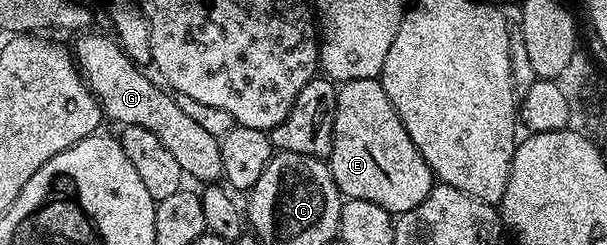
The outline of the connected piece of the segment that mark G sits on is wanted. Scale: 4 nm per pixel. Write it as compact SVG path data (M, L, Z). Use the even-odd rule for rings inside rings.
M83 34L78 37L80 39L76 42L75 48L73 47L73 55L83 79L101 103L102 111L106 114L106 117L108 119L109 117L113 118L121 126L139 126L155 133L155 136L162 140L163 146L167 148L171 156L178 161L181 171L186 177L191 176L201 181L201 184L213 184L220 181L223 176L220 139L209 135L208 131L204 131L198 123L189 119L188 115L184 114L180 107L177 107L172 95L160 85L155 86L144 75L145 72L121 51L116 41L113 41L110 37L107 39L93 34L87 35Z

